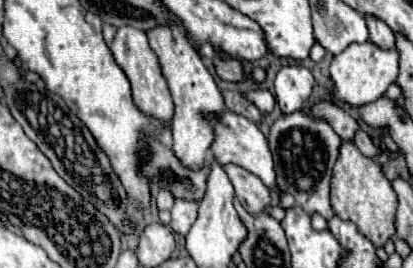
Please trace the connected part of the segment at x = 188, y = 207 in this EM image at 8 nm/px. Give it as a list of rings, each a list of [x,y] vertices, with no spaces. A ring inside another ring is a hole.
[[[177,199],[171,209],[171,227],[173,231],[187,235],[189,227],[197,219],[197,201],[193,199]]]

